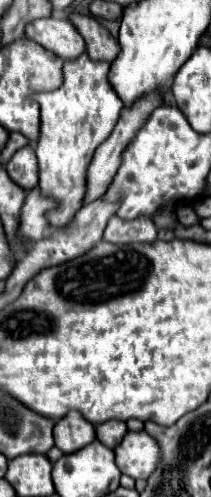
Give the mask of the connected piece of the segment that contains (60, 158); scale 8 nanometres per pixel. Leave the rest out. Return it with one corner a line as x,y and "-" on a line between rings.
82,54
76,62
64,64
64,84
54,92
36,96
42,112
40,138
36,142
36,156
40,168
40,194
52,198
58,206
48,212
48,222
54,228
64,228
80,210
86,194
86,170
92,162
94,150
110,136
120,118
122,102
108,82
108,62
94,62

